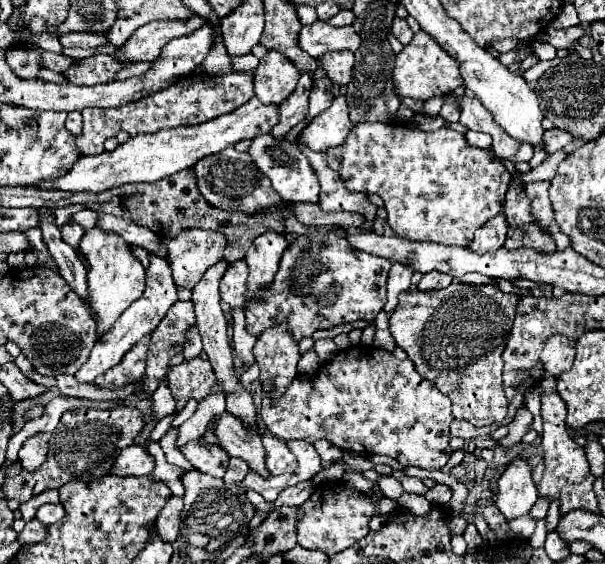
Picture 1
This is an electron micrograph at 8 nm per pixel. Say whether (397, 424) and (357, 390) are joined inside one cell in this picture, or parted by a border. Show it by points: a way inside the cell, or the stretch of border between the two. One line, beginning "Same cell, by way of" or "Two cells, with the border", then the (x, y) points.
Same cell, by way of (373, 405)

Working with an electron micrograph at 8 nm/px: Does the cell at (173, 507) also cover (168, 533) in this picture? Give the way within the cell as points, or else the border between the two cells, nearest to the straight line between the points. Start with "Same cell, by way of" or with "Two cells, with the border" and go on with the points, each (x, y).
Same cell, by way of (173, 520)

